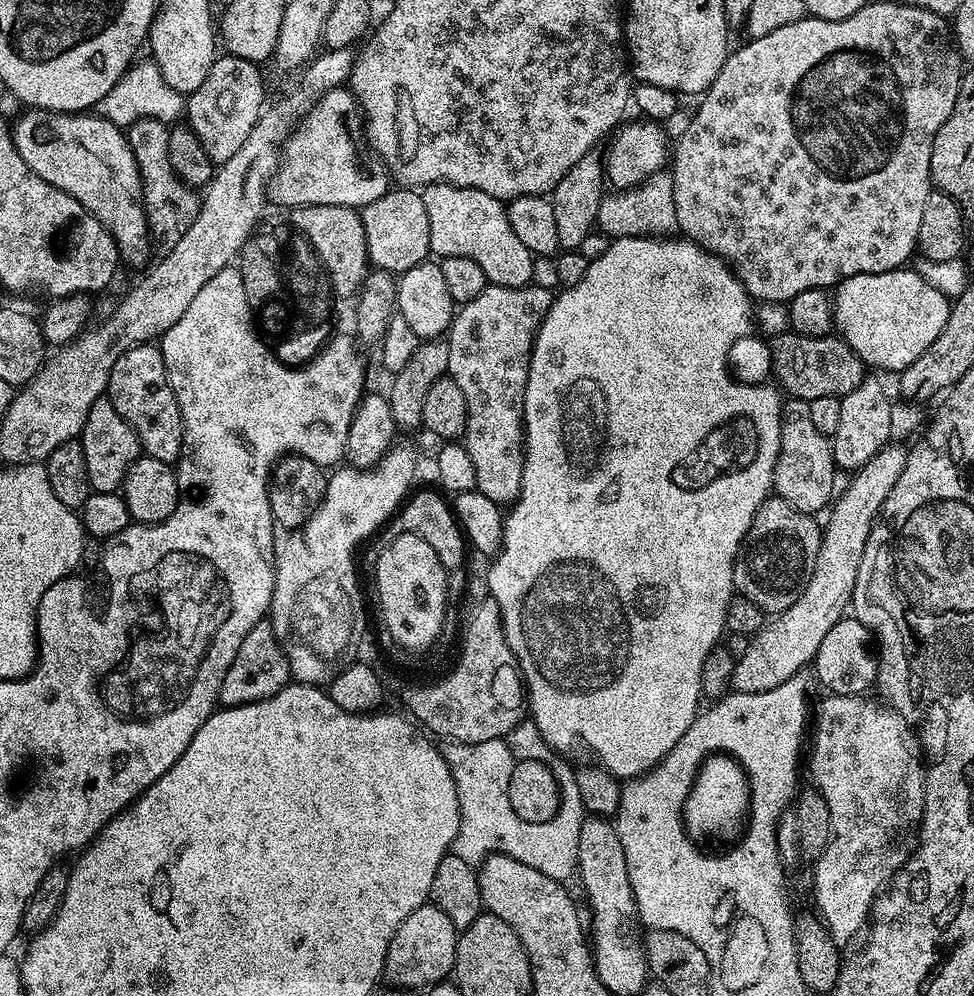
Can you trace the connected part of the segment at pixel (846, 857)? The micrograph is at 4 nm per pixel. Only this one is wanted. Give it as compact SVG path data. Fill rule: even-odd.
M825 695L825 700L821 702L820 709L814 712L814 722L816 718L816 729L811 729L810 744L812 740L812 749L807 749L806 760L808 756L808 776L812 779L811 787L820 793L821 798L826 802L830 812L830 822L832 823L832 834L828 837L828 844L824 851L815 857L812 868L812 900L816 903L815 911L818 913L824 925L830 930L830 934L836 939L837 945L845 946L856 935L865 931L872 915L872 904L876 897L887 889L888 885L893 883L896 871L908 861L913 852L918 847L920 839L920 823L924 817L924 774L926 771L925 761L922 759L922 749L918 743L918 737L910 727L908 721L899 716L889 705L881 702L879 699L867 700L867 695L859 696L834 696Z

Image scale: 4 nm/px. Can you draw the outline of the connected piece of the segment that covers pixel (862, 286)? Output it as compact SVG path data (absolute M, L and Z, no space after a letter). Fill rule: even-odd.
M905 266L889 272L854 274L841 280L834 288L832 318L840 339L855 350L864 365L869 369L881 368L884 372L899 374L905 372L915 360L922 358L922 354L926 354L930 342L942 334L942 326L946 326L951 309L949 297L944 296L942 290L934 290L930 282L922 279L911 267Z

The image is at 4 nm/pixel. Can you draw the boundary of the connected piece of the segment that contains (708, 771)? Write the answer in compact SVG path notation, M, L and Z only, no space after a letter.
M738 744L716 746L704 752L692 772L682 802L676 804L678 826L682 830L684 840L698 856L710 860L718 860L724 858L724 854L732 854L748 840L754 824L754 812L756 810L752 772L744 756L738 754Z

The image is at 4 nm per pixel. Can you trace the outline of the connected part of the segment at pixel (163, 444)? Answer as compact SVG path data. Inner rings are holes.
M155 343L134 346L126 350L118 362L114 362L106 395L114 410L118 410L118 414L130 422L134 434L138 434L143 455L170 465L179 461L184 445L182 414L168 381L164 359Z

